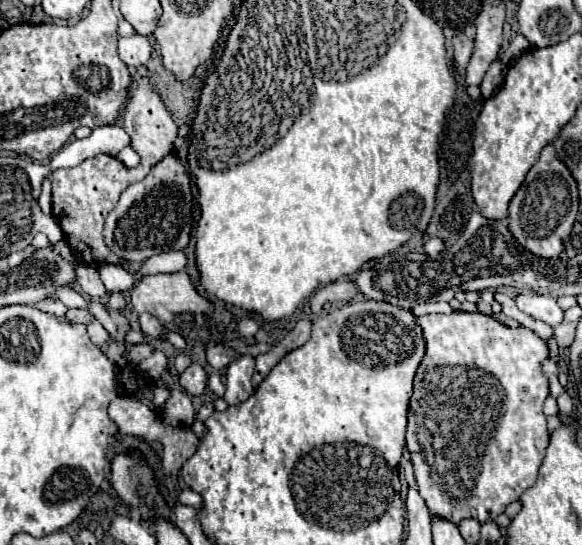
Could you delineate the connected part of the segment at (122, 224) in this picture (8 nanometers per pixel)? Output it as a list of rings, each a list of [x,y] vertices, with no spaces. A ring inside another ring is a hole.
[[[166,156],[158,162],[150,174],[130,184],[122,194],[114,210],[106,216],[104,224],[104,244],[128,262],[144,262],[146,258],[170,252],[184,250],[190,242],[190,232],[198,220],[198,208],[192,196],[192,178],[186,172],[186,166],[176,156]]]

